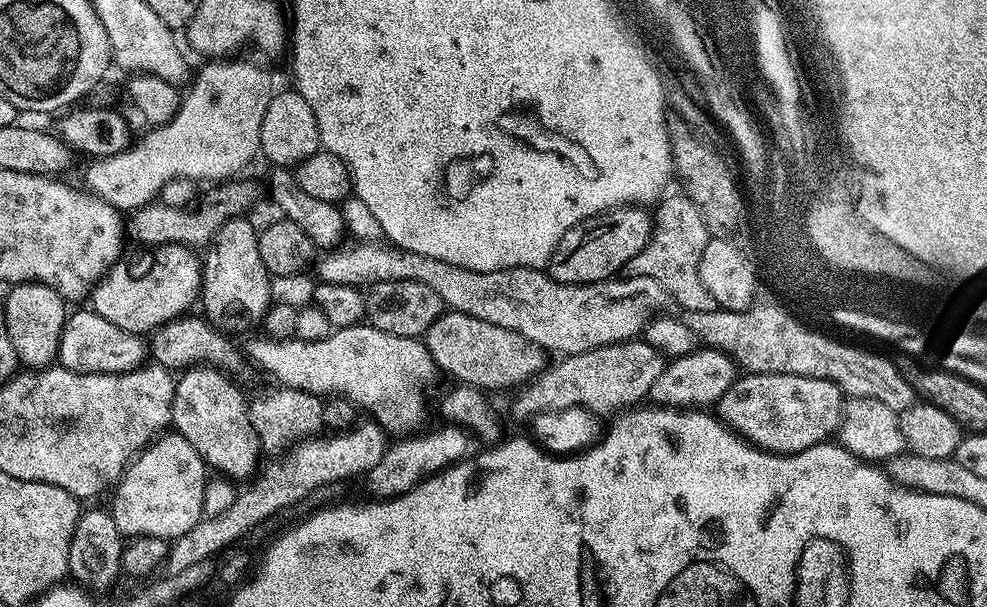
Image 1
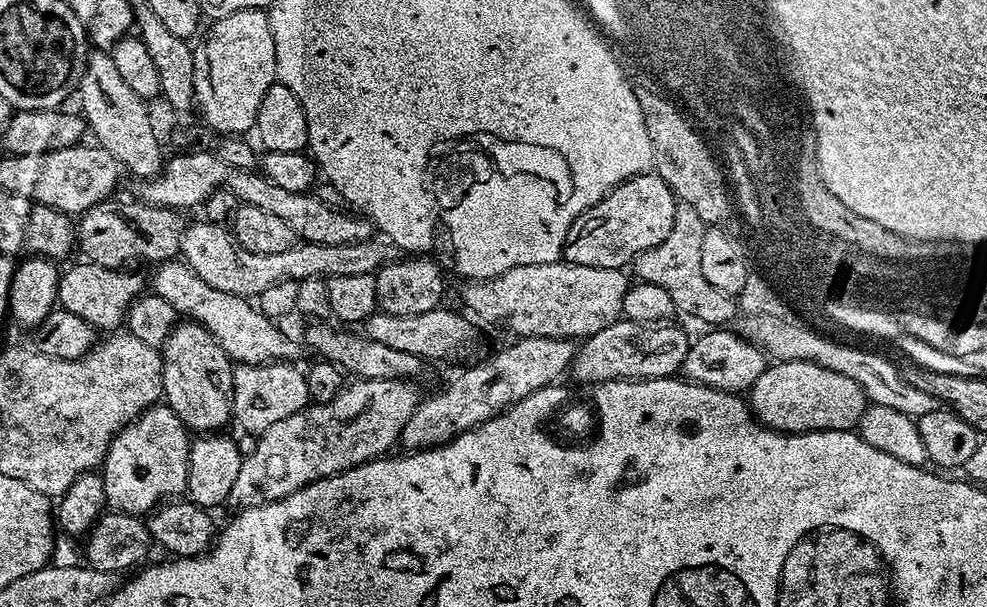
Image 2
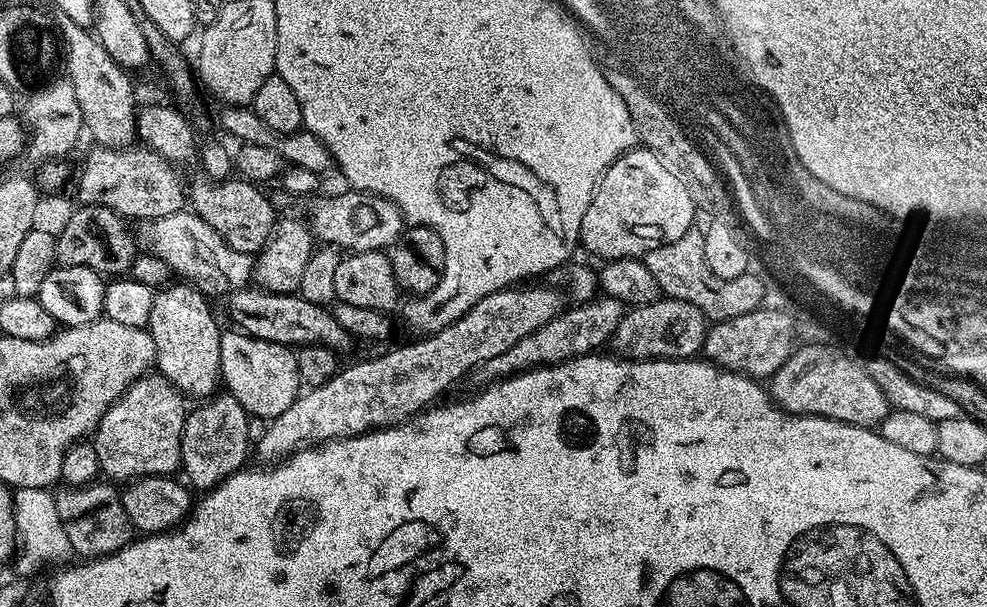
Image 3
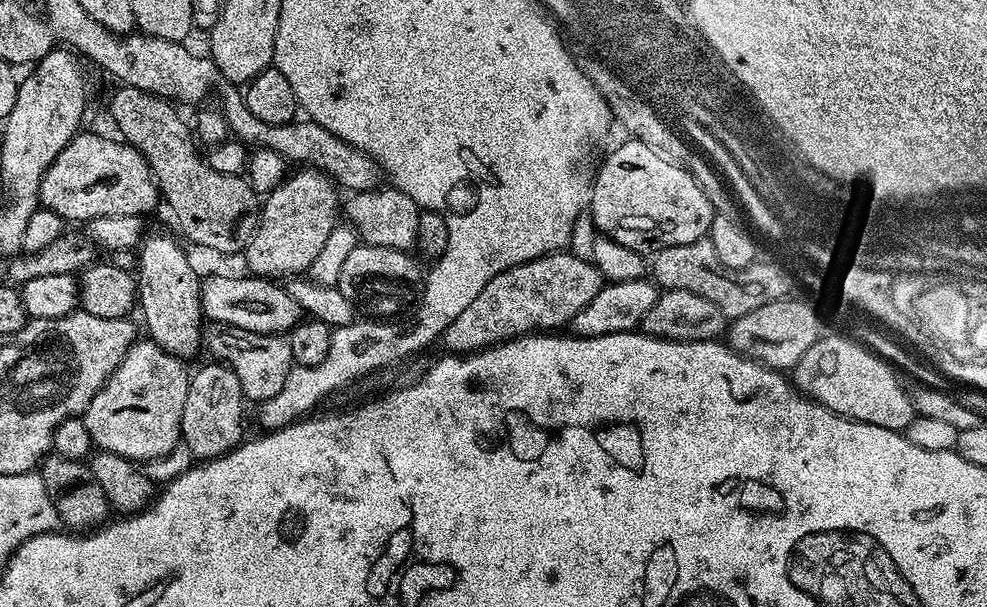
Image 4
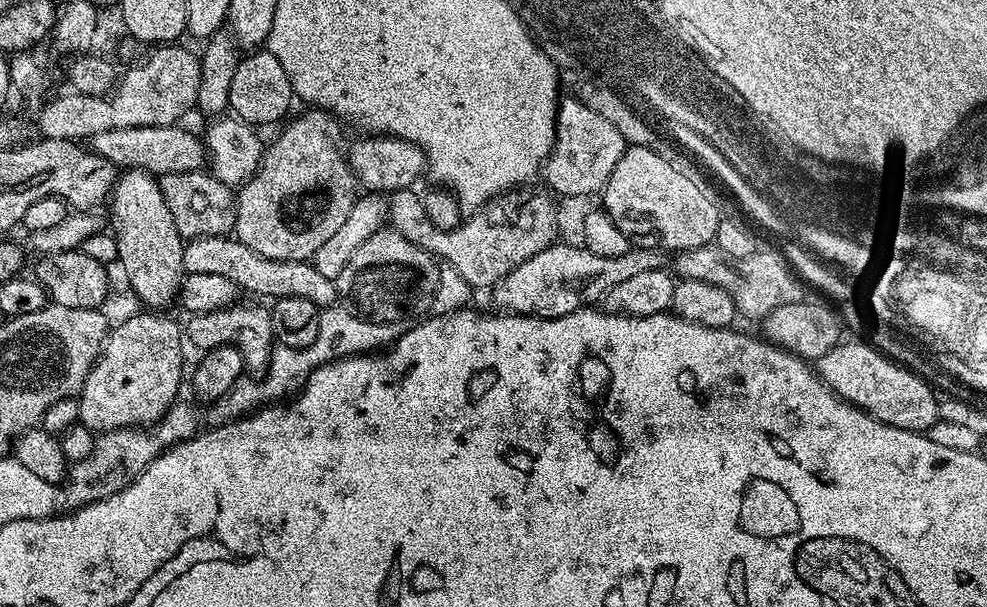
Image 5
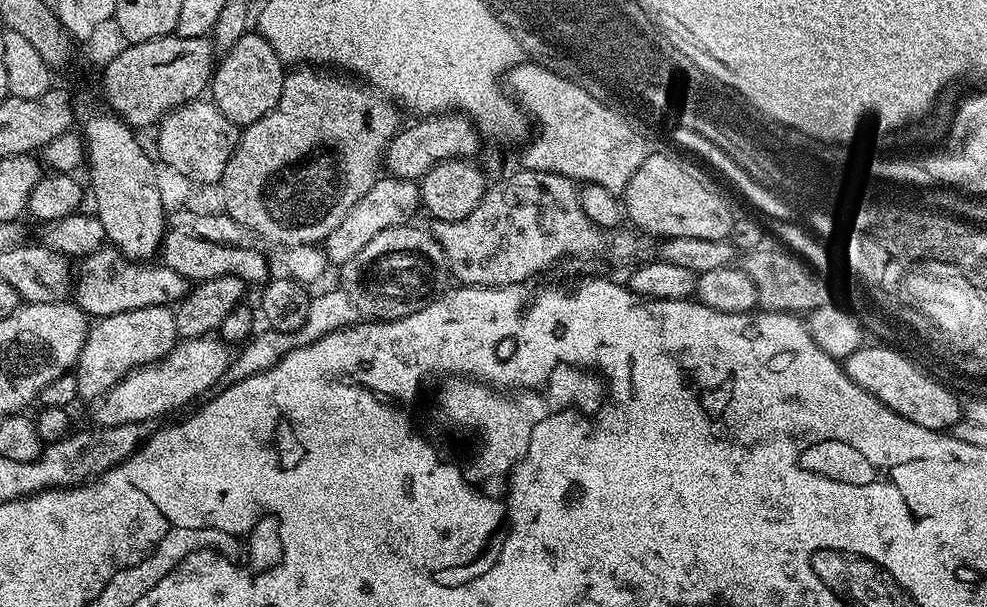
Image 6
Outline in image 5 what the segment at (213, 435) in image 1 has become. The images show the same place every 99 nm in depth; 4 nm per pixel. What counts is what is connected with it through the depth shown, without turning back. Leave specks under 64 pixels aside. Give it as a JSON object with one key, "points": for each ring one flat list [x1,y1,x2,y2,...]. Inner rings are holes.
{"points":[[130,168,121,171,116,178,116,187,110,197,112,204,112,220,110,216,110,231,118,242,116,255,119,267,124,267,124,276,132,287,132,292,141,300,148,310,168,310,177,303,180,294,180,284,185,278,184,246,185,240,178,234,178,226,174,226,174,218,170,218,170,209,166,207,166,198,162,198,162,190,157,177,141,168]]}

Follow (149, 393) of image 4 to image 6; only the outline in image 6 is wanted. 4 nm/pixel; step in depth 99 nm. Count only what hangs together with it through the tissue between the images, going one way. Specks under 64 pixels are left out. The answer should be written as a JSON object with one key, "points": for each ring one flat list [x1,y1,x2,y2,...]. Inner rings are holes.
{"points":[[146,306,145,309,126,310,112,316,101,316,89,327,74,375,78,382,77,397,105,396,119,380,124,379,141,364,161,360,178,343,176,313,171,307]]}

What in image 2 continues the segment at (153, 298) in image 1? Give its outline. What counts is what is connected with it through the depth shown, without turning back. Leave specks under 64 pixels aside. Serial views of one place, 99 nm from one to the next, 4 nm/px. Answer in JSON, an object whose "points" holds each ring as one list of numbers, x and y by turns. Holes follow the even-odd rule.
{"points":[[79,262,73,268,64,268,60,277,59,307,76,314,97,330,116,330,125,323,128,305,145,291,146,284,128,270,103,268,91,262]]}

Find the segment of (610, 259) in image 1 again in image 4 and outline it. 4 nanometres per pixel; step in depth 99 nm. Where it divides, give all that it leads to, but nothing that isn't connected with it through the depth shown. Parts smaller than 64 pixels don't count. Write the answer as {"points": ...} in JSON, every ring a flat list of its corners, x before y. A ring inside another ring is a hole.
{"points":[[631,138,625,141,601,162,596,181,591,181,590,208,592,204,595,231,641,254,705,239,714,213,691,174,662,161,642,142]]}

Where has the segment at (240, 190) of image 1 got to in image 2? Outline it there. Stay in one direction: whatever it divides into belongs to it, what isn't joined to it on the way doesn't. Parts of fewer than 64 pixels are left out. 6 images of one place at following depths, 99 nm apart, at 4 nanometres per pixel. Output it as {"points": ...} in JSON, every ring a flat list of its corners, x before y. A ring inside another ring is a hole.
{"points":[[109,198,98,202,79,217,76,229,76,244,85,261,103,268,123,269,131,260,163,262,173,259,180,251,180,238,186,227,181,213,174,208,157,204,115,204]]}

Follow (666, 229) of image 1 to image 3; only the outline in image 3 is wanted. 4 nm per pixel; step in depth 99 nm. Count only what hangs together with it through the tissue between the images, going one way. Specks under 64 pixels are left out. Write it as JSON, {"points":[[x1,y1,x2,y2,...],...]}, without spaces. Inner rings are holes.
{"points":[[693,226,689,232,682,234,678,242,670,242,650,250,643,258,644,264,654,274,654,282,658,282,661,293,675,300,690,302,690,306,698,306,709,321,738,318,738,314,750,314,763,302,765,281,759,275,743,275,733,280,718,278,710,266,706,266,706,246,704,233]]}

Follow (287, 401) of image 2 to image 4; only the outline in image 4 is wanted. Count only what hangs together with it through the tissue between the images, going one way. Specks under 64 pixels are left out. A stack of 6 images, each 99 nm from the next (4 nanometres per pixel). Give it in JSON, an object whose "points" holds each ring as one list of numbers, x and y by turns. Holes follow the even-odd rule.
{"points":[[212,326,206,332,206,348,213,352,217,361,228,365,234,374,238,374,238,382,242,382,245,401,259,402,266,398,274,398,278,390,286,383,286,374,294,366,290,346,283,335,247,332,244,329,225,326]]}

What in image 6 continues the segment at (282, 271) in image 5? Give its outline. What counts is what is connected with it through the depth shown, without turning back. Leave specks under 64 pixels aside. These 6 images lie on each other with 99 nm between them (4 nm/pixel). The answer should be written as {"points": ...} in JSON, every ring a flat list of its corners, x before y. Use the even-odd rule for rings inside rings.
{"points":[[172,228,165,231,164,242,158,253,162,263,170,270,177,271,182,278,191,282,213,280,223,276,242,278,245,285,263,285,269,279,268,260,256,248,248,248,247,243,223,244,210,242,207,238,198,238,198,234,183,232,181,228]]}

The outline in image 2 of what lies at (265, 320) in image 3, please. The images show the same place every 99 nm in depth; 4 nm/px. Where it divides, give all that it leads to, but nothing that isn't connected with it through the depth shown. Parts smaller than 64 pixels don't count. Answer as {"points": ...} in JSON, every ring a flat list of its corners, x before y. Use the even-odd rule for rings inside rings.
{"points":[[312,322,307,326,304,334,307,344,319,353,321,359,333,363,345,373,352,372,353,377,368,380,418,380,427,368,426,362,417,355,391,349,390,346,385,346,382,342,374,342,357,331,332,328,326,322]]}

